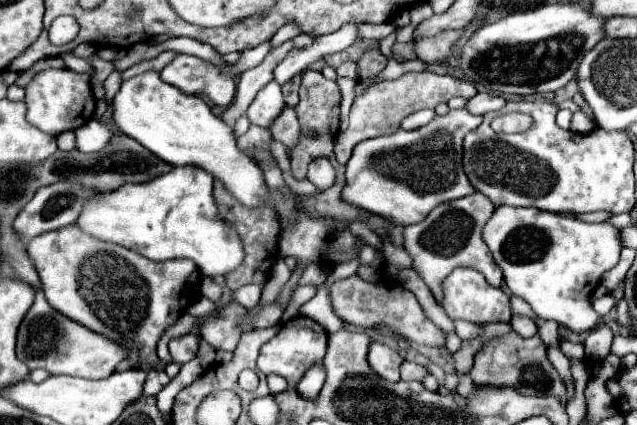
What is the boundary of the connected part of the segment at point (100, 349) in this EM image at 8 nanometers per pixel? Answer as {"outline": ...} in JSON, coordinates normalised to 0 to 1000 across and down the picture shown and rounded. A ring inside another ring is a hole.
{"outline":[[[58,687],[49,729],[36,748],[27,781],[27,842],[39,847],[46,871],[68,866],[80,885],[102,880],[152,894],[181,875],[181,861],[196,847],[196,819],[177,809],[177,800],[159,800],[149,781],[140,781],[133,767],[96,744],[77,720],[68,687]]]}

